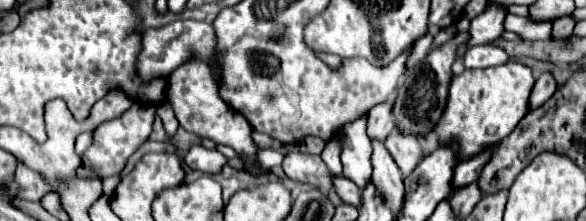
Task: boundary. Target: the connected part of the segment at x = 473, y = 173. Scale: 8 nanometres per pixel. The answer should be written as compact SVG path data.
M485 150L483 154L477 154L475 158L469 158L467 162L459 162L459 166L455 166L455 190L459 186L469 186L471 182L475 182L481 174L481 168L485 166L485 162L489 160L491 150Z

